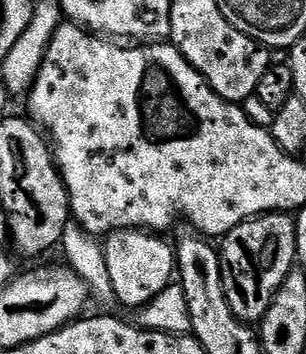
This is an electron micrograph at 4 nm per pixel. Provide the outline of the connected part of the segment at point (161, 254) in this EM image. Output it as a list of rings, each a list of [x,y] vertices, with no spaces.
[[[117,229],[115,233],[107,234],[103,242],[106,271],[119,304],[139,311],[146,303],[150,303],[150,299],[162,295],[162,291],[173,284],[177,272],[176,255],[173,246],[167,245],[164,240],[163,236],[143,229]]]

